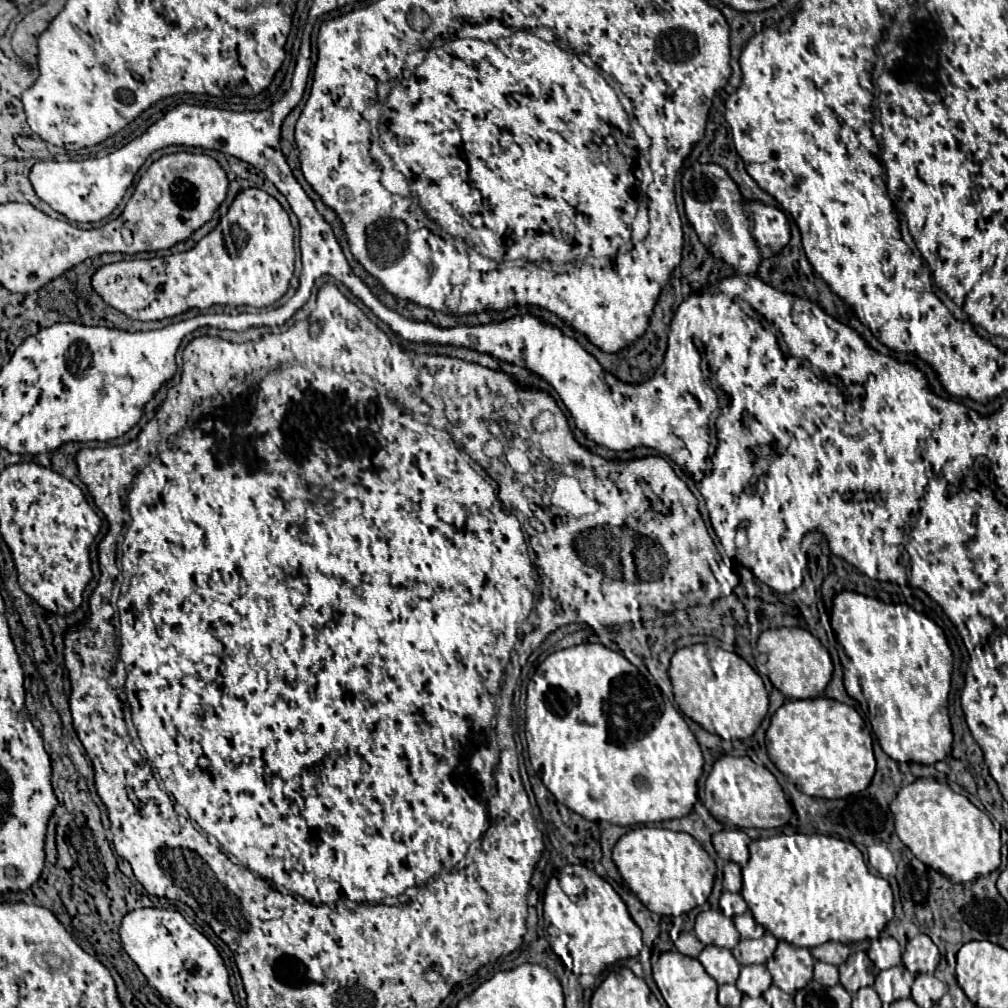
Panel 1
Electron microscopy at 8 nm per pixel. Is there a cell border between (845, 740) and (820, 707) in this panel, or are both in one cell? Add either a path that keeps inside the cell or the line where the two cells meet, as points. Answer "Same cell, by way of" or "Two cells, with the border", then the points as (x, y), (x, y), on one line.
Same cell, by way of (841, 731), (826, 727)

